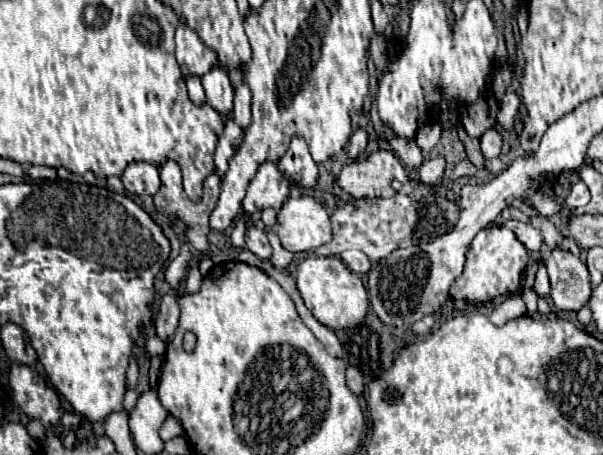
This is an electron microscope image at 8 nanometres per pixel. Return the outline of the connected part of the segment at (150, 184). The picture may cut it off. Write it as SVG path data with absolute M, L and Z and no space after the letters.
M129 163L121 175L121 181L129 193L155 195L159 191L159 171L151 163Z

